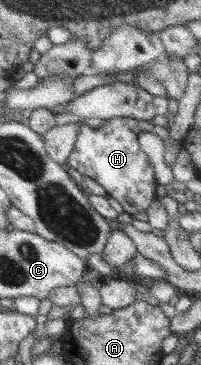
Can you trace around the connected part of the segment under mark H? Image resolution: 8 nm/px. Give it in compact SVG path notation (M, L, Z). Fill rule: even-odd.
M113 118L96 129L82 128L76 144L76 151L67 162L69 167L77 169L85 176L90 176L104 186L109 195L116 198L125 208L126 217L137 212L147 213L158 197L159 182L155 178L155 168L139 144L141 132L152 132L162 137L167 148L165 162L169 167L177 164L179 152L183 150L183 140L171 139L167 127L136 118Z

